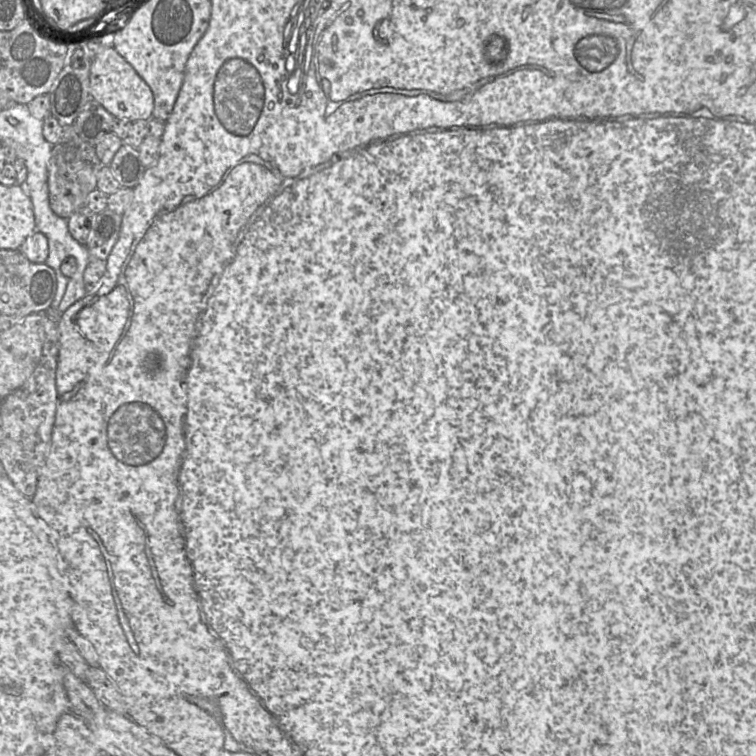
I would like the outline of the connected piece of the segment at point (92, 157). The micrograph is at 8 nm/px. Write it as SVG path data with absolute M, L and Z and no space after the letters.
M73 125L64 127L63 138L53 145L47 164L49 203L53 212L68 219L76 210L84 206L87 195L96 189L97 173L102 166L95 146L81 139L73 130Z

